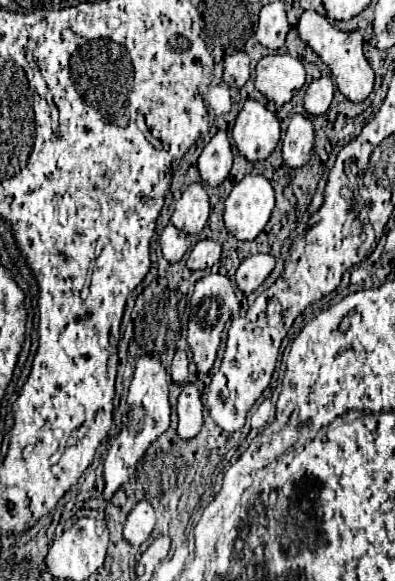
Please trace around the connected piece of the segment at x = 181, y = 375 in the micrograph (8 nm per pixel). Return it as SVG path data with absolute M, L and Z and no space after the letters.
M177 351L175 353L175 359L171 363L171 377L175 383L183 383L185 377L187 377L187 365L189 365L189 357L185 351Z

